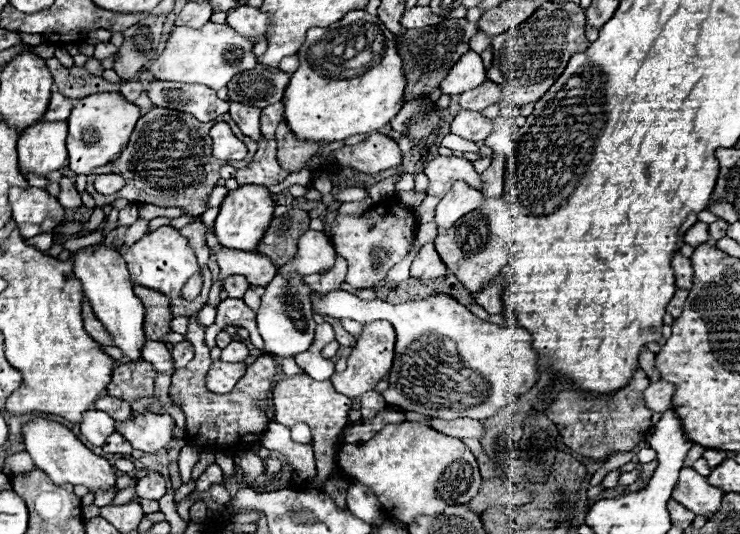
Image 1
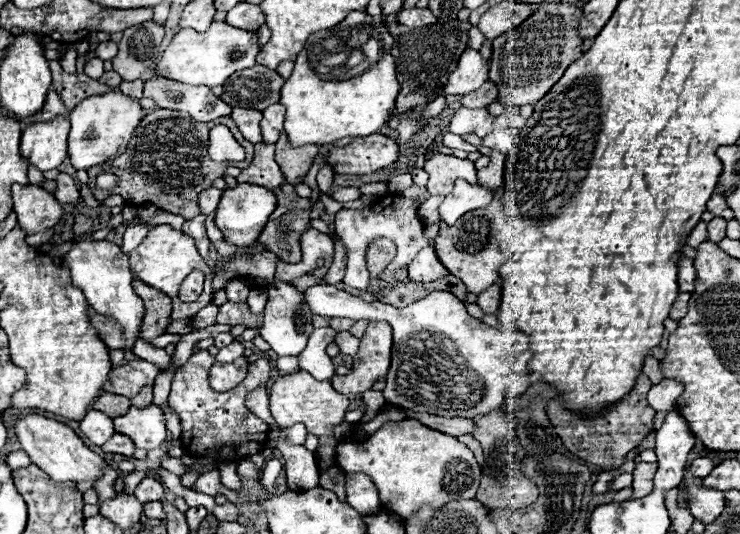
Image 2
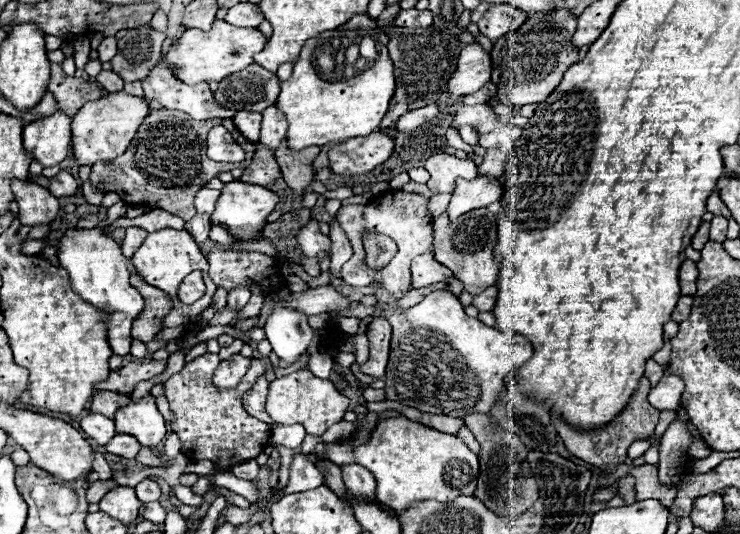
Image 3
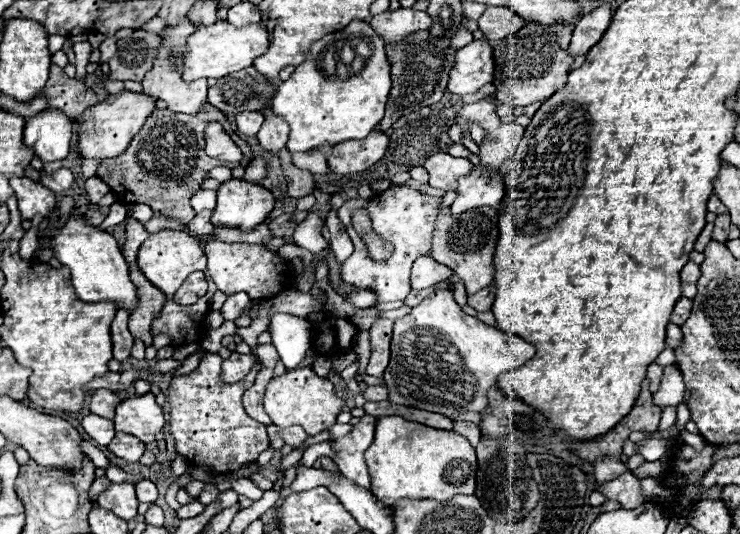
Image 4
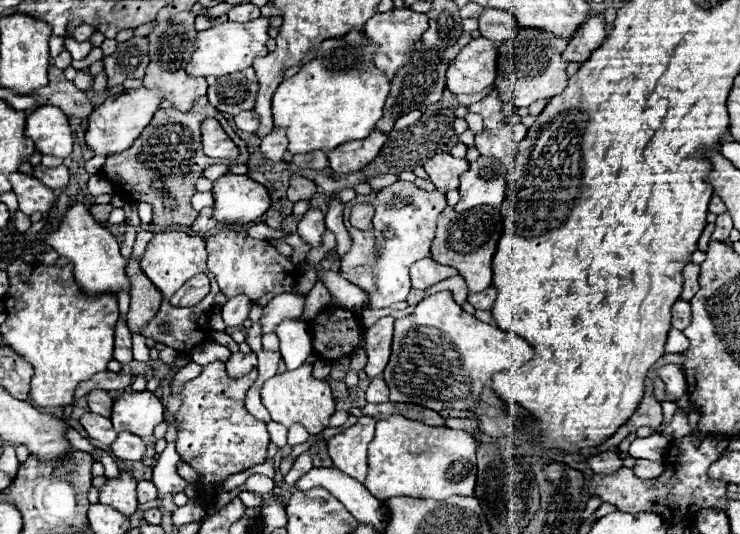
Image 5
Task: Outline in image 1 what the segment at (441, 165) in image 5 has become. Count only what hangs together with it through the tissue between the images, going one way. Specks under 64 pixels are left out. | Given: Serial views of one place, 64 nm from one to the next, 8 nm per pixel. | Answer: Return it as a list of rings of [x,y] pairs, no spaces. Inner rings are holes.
[[[436,156],[428,162],[424,174],[430,178],[426,194],[438,198],[442,198],[456,180],[468,182],[472,188],[482,188],[482,180],[474,172],[472,162],[458,156]]]

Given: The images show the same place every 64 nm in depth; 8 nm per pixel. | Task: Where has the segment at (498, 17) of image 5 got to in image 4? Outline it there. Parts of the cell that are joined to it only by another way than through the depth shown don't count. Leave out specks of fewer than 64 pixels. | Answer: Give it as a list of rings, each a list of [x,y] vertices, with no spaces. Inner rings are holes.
[[[488,6],[486,12],[478,20],[480,32],[490,40],[490,42],[502,42],[506,36],[512,32],[520,30],[526,22],[520,20],[510,8],[496,8]]]

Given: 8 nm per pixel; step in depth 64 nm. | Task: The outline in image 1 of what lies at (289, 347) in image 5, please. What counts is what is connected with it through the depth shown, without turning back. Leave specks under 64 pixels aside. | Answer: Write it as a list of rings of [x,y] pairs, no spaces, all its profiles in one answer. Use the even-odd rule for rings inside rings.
[[[276,276],[266,288],[264,288],[262,304],[258,314],[258,330],[264,340],[264,352],[286,358],[296,356],[300,352],[306,352],[312,344],[316,322],[312,320],[312,304],[310,304],[310,288],[302,282],[302,278],[286,280],[282,276]]]

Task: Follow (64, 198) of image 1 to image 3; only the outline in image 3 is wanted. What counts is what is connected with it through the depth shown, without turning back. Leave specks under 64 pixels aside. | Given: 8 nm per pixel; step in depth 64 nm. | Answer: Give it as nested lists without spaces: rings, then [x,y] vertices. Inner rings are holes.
[[[60,170],[54,178],[50,178],[50,186],[48,186],[48,190],[50,190],[56,198],[72,196],[72,194],[76,192],[76,188],[78,188],[76,178],[74,178],[70,172],[66,172],[66,170]]]

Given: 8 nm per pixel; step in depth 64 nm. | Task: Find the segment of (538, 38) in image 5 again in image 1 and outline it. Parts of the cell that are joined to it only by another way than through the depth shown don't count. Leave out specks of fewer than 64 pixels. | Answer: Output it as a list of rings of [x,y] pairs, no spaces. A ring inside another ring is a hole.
[[[544,2],[526,22],[508,30],[506,34],[492,38],[494,60],[492,60],[492,68],[486,74],[488,80],[496,82],[502,88],[506,102],[512,102],[519,107],[530,104],[530,102],[538,102],[540,96],[544,96],[544,92],[560,78],[560,74],[564,72],[572,54],[584,52],[584,48],[588,48],[588,40],[584,34],[584,22],[586,22],[586,14],[578,4],[574,4],[574,2]]]

